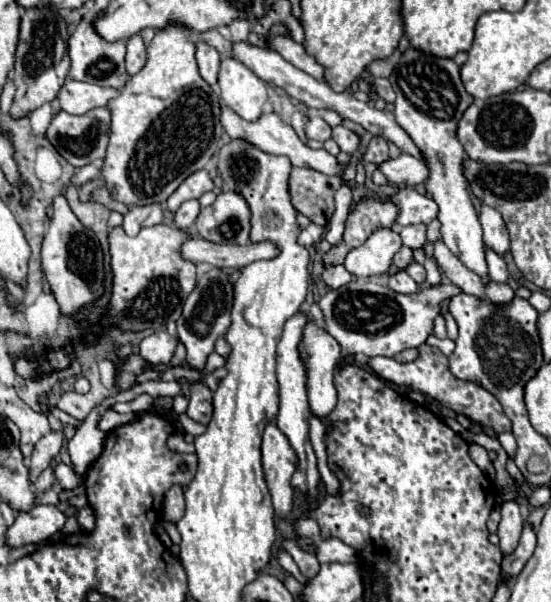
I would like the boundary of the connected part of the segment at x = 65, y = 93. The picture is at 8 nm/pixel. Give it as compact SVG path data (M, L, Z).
M75 80L67 82L59 90L61 110L65 110L69 114L85 114L93 108L107 106L107 102L115 96L119 96L119 90L115 90L115 88L105 88L105 86L75 82Z

